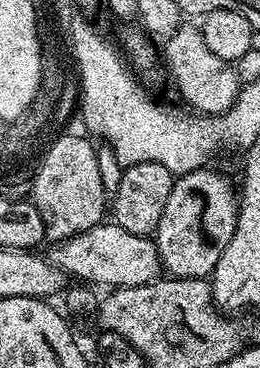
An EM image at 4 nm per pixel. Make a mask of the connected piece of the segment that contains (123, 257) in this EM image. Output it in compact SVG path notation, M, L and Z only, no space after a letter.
M113 221L97 223L79 235L55 242L48 258L54 267L61 268L65 276L75 275L75 280L90 285L107 283L107 288L148 285L163 274L164 268L158 256L158 246L149 235L128 233Z

